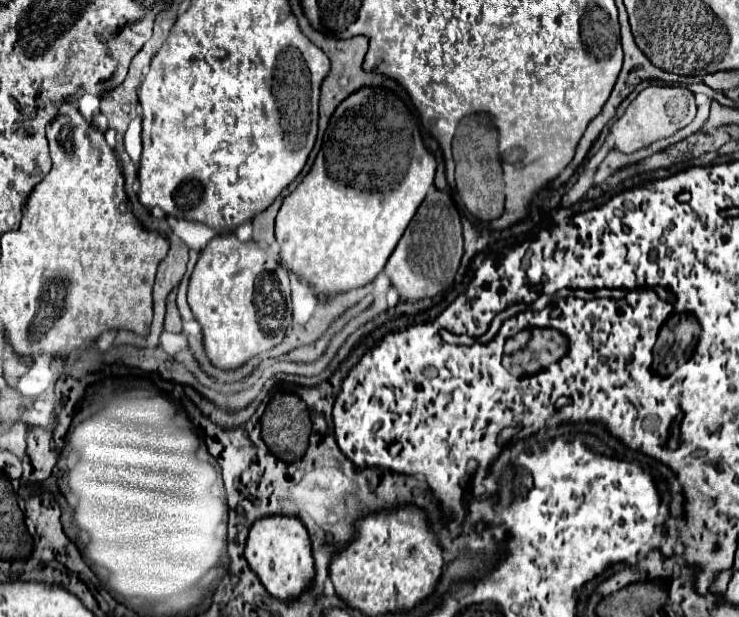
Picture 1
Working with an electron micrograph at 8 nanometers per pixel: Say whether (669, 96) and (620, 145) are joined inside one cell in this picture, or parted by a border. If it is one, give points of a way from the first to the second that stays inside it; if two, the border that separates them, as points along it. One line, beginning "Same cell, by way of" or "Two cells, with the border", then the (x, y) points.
Same cell, by way of (653, 111), (637, 132)

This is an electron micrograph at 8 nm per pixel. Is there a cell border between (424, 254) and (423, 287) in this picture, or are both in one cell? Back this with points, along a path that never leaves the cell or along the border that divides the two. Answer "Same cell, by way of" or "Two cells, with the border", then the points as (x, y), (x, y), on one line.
Same cell, by way of (418, 270)

